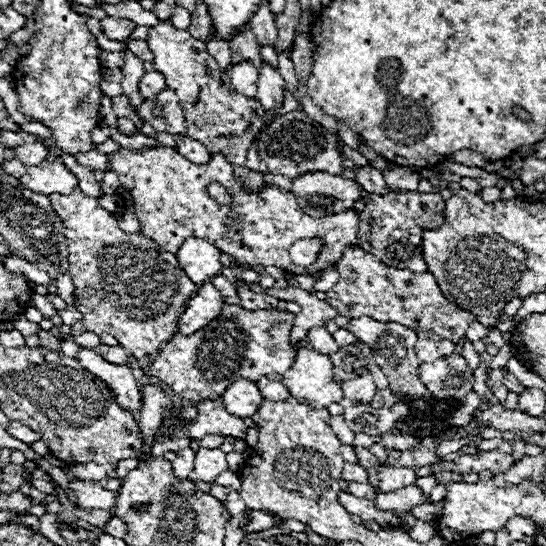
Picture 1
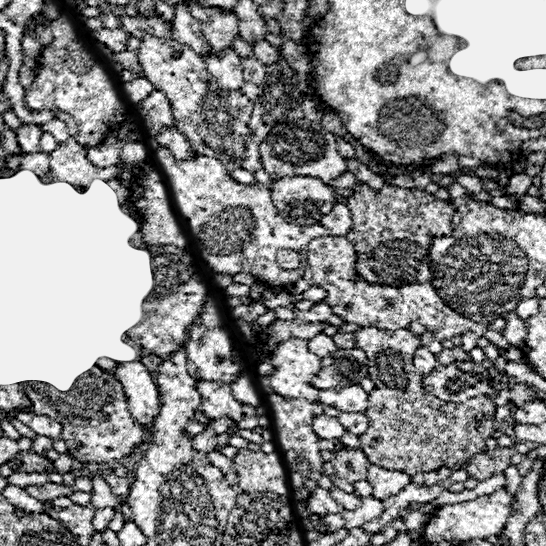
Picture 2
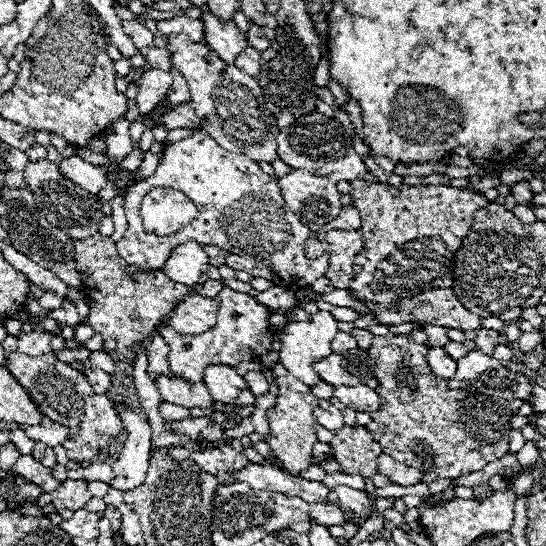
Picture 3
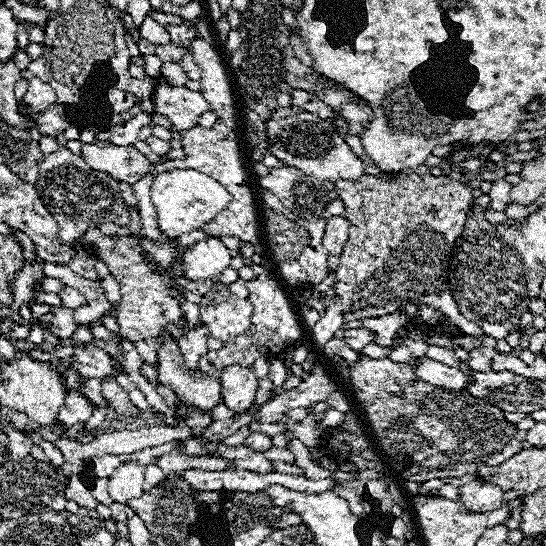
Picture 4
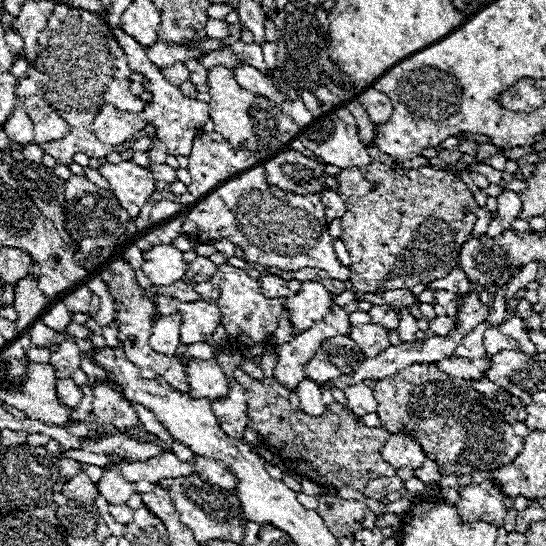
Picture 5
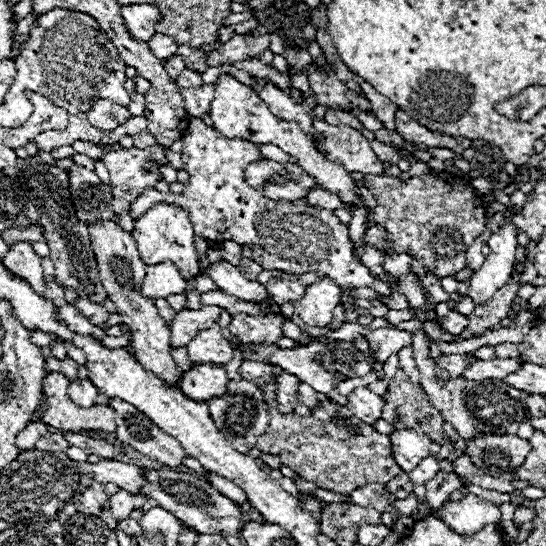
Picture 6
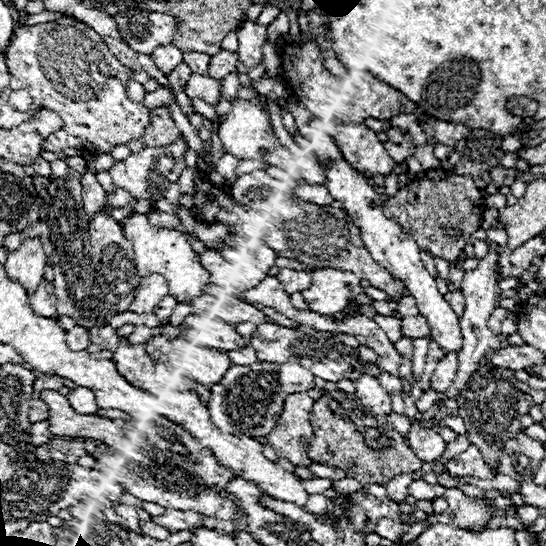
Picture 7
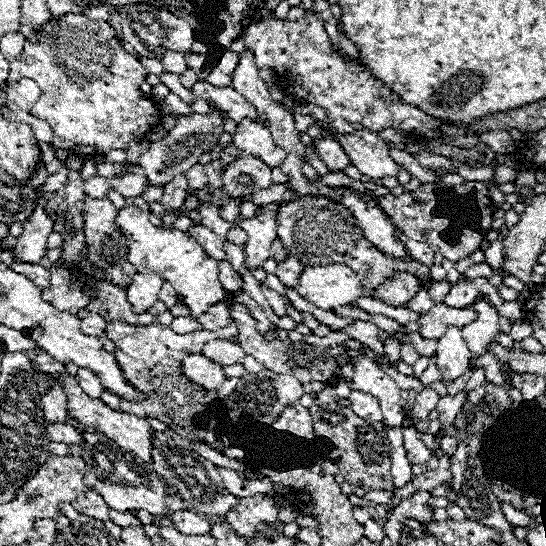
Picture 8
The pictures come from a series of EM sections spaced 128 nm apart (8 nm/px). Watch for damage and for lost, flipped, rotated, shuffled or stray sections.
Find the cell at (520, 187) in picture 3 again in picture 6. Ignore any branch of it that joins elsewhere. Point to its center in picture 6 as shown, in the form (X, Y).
(495, 273)

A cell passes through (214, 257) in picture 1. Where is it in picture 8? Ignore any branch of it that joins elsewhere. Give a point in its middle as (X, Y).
(143, 292)

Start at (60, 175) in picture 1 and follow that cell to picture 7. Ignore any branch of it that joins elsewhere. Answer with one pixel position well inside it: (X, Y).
(148, 175)

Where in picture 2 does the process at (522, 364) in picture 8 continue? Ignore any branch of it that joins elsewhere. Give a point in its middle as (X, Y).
(425, 363)

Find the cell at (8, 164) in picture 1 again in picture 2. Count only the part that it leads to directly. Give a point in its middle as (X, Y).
(37, 165)

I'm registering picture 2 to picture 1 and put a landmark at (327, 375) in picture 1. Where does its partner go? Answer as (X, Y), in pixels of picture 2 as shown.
(315, 381)

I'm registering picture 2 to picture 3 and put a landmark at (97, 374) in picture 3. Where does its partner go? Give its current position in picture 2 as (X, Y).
(110, 367)

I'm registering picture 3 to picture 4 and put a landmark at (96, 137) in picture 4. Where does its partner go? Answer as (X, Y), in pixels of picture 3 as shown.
(87, 151)

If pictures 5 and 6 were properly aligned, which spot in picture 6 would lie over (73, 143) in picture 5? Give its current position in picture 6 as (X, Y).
(64, 132)

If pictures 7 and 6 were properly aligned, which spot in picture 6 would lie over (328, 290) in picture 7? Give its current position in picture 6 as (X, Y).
(321, 295)

